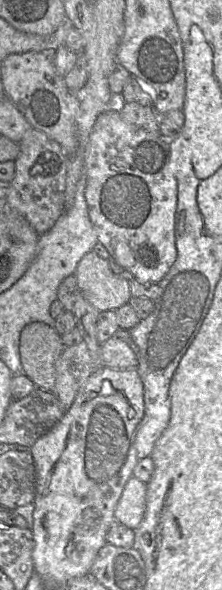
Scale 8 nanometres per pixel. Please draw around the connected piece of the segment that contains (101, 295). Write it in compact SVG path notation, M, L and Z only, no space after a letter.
M93 251L86 253L81 258L74 274L82 296L99 312L115 310L127 304L131 298L129 281L117 276L112 271L109 262L99 257Z

